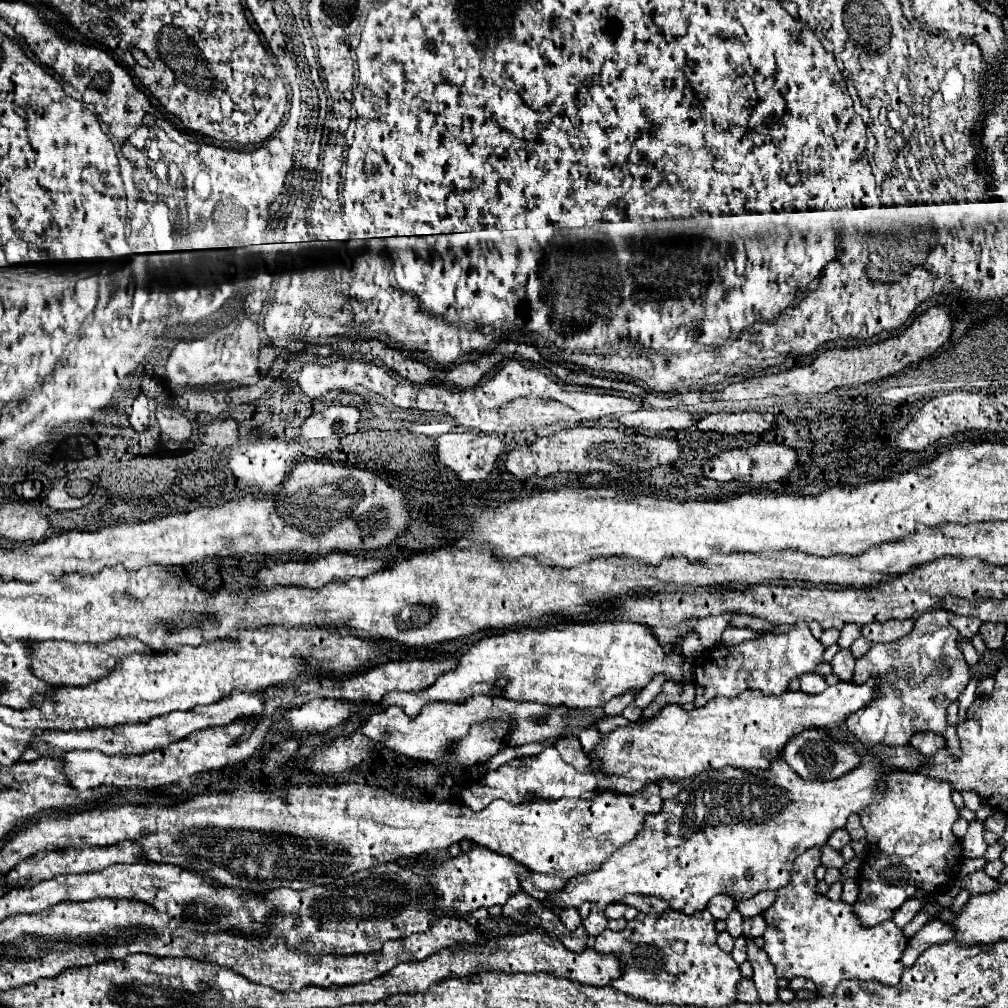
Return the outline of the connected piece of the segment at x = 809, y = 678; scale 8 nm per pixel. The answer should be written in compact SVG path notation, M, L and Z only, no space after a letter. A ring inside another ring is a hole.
M805 674L799 678L799 682L801 682L801 692L807 692L807 694L821 694L829 686L825 676L819 676L819 674Z

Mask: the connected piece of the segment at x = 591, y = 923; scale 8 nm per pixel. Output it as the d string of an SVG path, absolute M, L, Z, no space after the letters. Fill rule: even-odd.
M591 908L589 918L583 920L583 926L585 926L587 934L593 936L593 938L599 936L607 928L607 924L609 924L609 918L605 916L605 912L601 908Z

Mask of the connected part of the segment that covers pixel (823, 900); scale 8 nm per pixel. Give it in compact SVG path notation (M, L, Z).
M809 848L793 862L791 882L777 890L775 902L763 912L767 930L763 934L763 952L775 966L777 976L791 980L805 976L815 982L819 996L835 992L843 980L881 982L885 986L901 984L903 950L907 938L893 920L875 926L863 926L853 906L847 902L831 902L825 894L817 892L815 868L821 864L821 848Z

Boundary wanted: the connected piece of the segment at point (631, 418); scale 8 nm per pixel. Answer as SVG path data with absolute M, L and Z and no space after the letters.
M641 410L633 414L625 414L619 418L619 422L627 428L645 430L645 432L657 432L663 434L665 430L683 430L693 424L697 424L697 418L683 410Z

